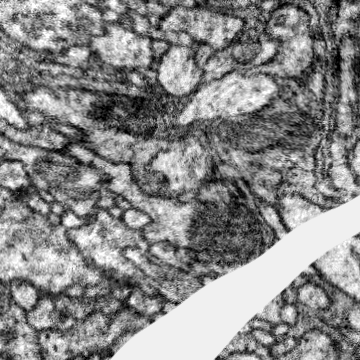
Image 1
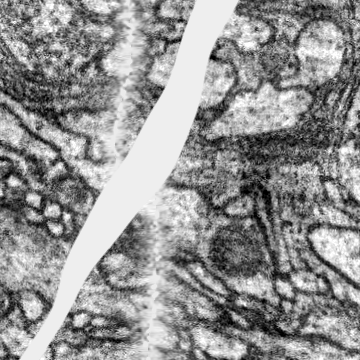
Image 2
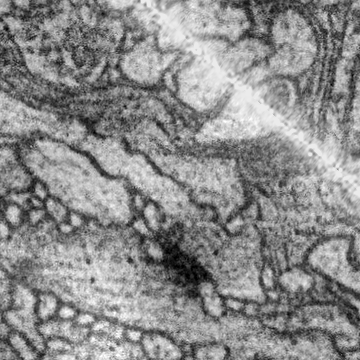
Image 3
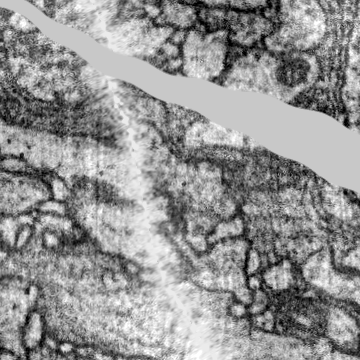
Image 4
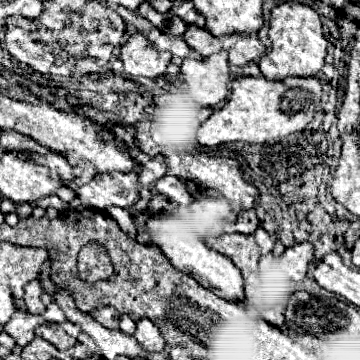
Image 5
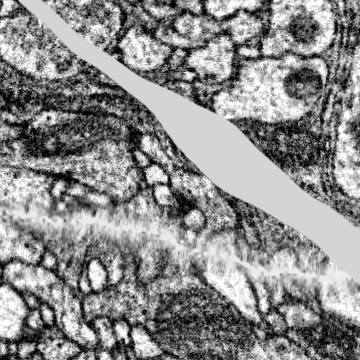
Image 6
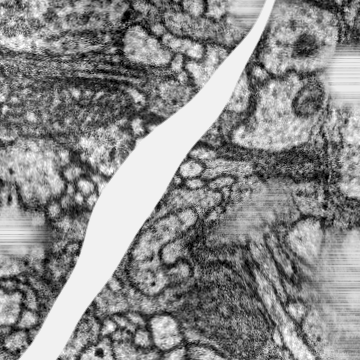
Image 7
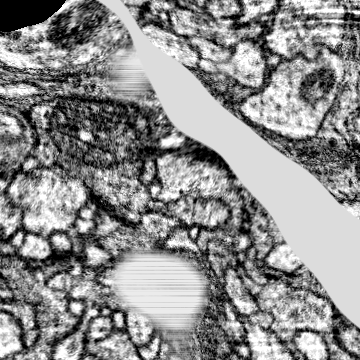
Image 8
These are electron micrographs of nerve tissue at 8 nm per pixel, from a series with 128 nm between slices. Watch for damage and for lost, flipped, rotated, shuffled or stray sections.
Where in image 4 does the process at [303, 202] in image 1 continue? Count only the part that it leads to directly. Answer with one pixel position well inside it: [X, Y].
[346, 287]

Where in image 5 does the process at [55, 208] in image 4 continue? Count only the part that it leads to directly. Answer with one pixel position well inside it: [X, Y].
[108, 189]

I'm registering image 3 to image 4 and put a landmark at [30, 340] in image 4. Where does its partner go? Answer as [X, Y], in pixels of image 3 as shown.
[42, 312]

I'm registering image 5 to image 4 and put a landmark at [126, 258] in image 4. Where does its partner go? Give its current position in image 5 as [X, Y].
[129, 231]

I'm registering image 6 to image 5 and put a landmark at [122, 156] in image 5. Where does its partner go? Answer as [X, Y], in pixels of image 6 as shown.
[105, 163]

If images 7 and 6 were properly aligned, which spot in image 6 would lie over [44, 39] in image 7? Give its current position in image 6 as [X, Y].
[50, 49]

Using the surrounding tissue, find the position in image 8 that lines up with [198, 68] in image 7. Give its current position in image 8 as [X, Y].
[225, 69]

